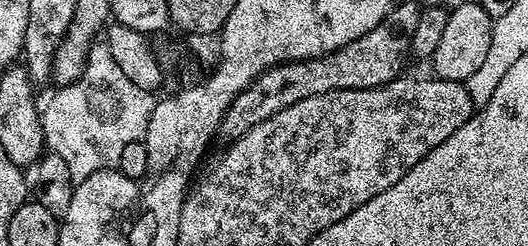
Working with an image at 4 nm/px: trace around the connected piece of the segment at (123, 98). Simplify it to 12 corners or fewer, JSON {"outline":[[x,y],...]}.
{"outline":[[105,42],[41,110],[76,185],[146,137],[154,97]]}

